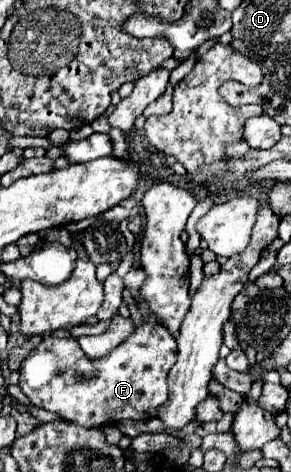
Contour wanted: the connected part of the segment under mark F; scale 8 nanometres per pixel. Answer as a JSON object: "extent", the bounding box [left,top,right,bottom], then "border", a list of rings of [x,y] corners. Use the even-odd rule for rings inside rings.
{"extent":[20,320,178,428],"border":[[[146,320],[142,328],[134,330],[134,336],[142,336],[144,342],[132,344],[130,336],[102,360],[88,360],[74,338],[44,336],[20,366],[20,388],[34,406],[84,428],[116,424],[126,418],[148,420],[158,404],[166,402],[166,376],[174,366],[178,350],[172,334],[154,320]]]}

